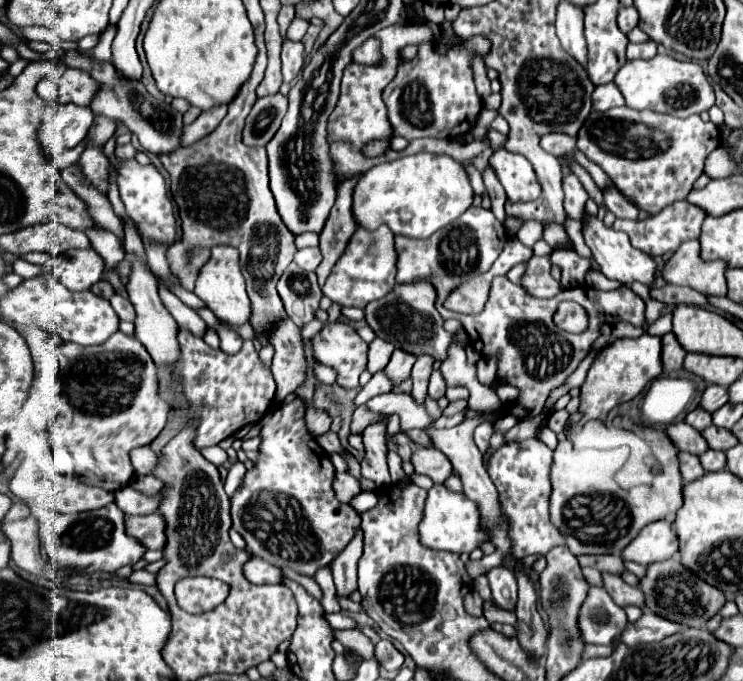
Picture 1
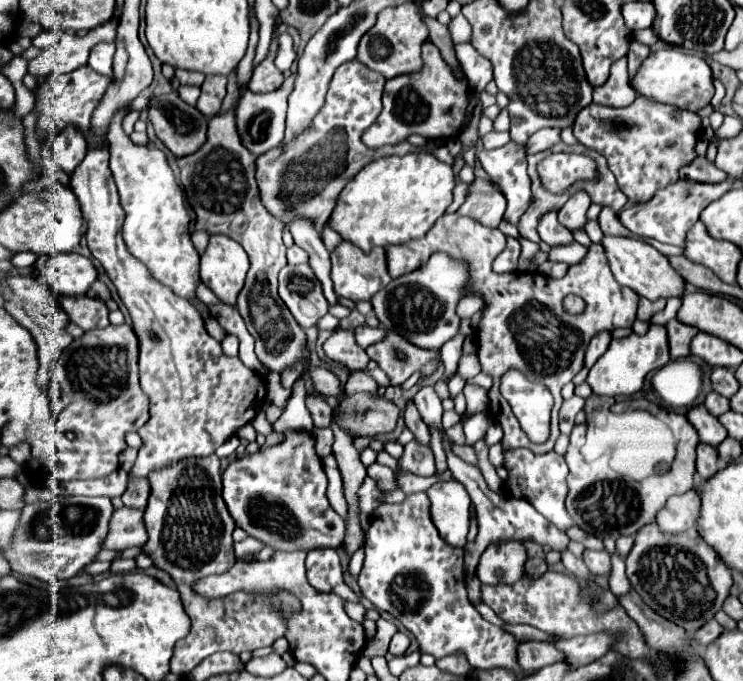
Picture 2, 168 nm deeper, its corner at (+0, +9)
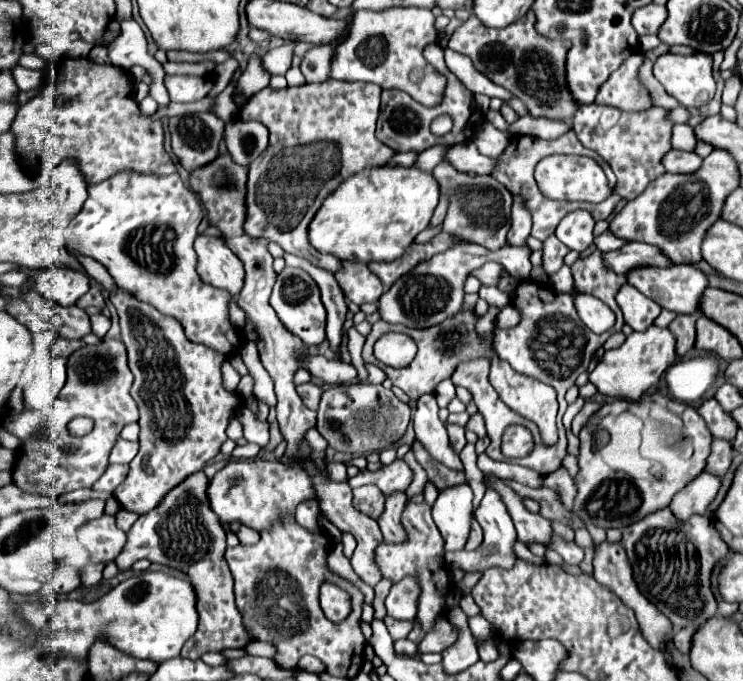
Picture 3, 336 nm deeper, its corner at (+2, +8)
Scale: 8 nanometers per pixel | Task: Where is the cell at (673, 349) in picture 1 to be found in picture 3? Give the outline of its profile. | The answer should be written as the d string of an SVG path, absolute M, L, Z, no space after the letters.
M678 314L670 326L672 334L676 336L676 354L682 358L686 352L690 352L694 348L694 340L696 340L696 318L694 314Z

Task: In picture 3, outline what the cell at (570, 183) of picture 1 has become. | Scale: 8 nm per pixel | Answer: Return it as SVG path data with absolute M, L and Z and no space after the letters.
M576 210L566 218L562 218L562 222L556 228L556 238L570 250L584 252L594 240L592 228L594 228L594 218L586 210Z

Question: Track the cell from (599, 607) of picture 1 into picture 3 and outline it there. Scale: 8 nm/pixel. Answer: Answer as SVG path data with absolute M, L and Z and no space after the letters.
M488 476L488 480L494 484L496 492L502 496L504 504L508 506L508 512L510 512L514 526L516 526L518 540L522 540L524 544L530 544L530 542L548 544L550 534L552 534L550 522L546 518L542 518L540 514L528 512L522 504L522 498L518 494L514 494L508 486L504 486L496 476Z

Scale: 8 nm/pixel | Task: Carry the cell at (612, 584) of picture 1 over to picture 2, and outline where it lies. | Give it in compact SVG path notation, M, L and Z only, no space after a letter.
M584 551L584 563L586 567L600 577L608 577L612 573L612 563L610 563L610 555L606 551Z

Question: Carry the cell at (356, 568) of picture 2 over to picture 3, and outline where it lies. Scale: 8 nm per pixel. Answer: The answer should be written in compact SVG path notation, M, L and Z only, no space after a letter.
M330 462L326 464L326 470L332 480L346 480L346 466L342 462Z

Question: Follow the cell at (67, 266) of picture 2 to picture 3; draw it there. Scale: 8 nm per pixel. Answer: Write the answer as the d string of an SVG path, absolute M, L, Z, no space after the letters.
M48 268L34 284L34 290L60 306L72 306L88 292L88 276L70 268Z

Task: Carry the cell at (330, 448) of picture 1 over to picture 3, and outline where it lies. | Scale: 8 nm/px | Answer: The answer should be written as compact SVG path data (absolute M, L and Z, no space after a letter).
M306 382L306 384L296 386L296 390L298 390L298 394L300 394L300 398L302 398L306 408L318 410L318 402L320 402L320 396L322 396L322 388L320 386L316 386L312 382Z

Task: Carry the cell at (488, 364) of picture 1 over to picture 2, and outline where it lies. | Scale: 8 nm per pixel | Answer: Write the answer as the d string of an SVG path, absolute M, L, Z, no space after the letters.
M466 385L464 395L466 395L466 403L468 403L468 409L466 409L468 413L476 415L488 407L488 389L484 389L480 385Z

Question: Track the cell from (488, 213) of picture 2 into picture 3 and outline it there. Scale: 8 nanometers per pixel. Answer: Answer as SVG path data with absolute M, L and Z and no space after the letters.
M438 164L432 174L440 186L440 194L448 196L446 222L442 224L444 232L482 244L488 250L500 250L508 244L506 234L510 230L512 194L500 182L496 182L492 176L470 176L450 170L450 164Z

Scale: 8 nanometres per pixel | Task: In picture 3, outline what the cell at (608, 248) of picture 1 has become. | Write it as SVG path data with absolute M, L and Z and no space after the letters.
M680 264L680 266L670 266L670 268L644 266L644 268L638 268L638 270L632 270L626 278L644 296L658 302L664 310L670 310L670 312L676 312L676 314L694 314L694 312L698 312L700 298L702 298L704 290L708 288L708 276L692 264Z

